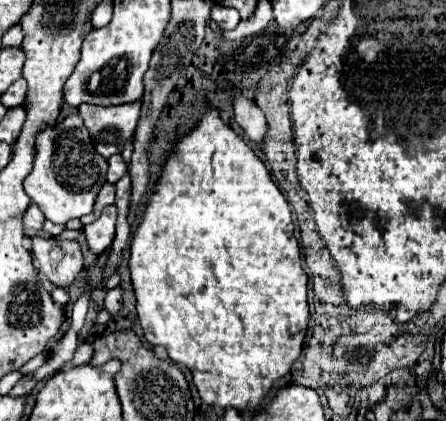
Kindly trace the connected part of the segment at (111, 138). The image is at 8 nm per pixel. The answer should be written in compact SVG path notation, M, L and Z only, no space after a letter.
M83 103L77 111L83 125L89 129L97 153L103 159L109 159L111 155L121 153L121 147L133 135L139 121L141 103L127 103L121 107L95 107Z

